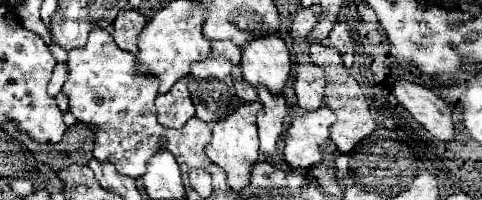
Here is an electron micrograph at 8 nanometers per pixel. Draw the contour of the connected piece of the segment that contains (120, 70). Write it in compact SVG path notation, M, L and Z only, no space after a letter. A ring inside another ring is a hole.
M95 27L87 45L69 53L67 65L71 73L61 91L67 95L69 111L75 115L75 119L93 129L95 159L111 161L121 175L133 179L141 177L146 172L148 160L163 149L175 155L183 179L187 179L189 169L209 171L213 167L213 163L203 153L205 145L211 141L211 125L199 121L197 117L193 117L183 129L167 129L159 125L157 115L151 111L155 109L153 101L159 93L159 81L151 75L137 77L135 55L121 51L105 29Z

